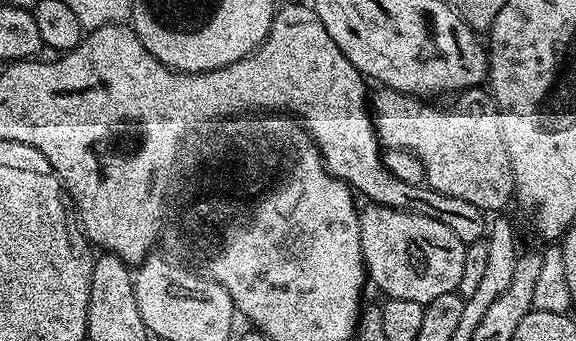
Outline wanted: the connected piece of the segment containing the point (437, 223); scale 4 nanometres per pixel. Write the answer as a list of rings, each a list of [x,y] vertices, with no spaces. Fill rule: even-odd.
[[[372,202],[364,205],[359,211],[359,231],[367,277],[370,285],[375,285],[383,296],[426,304],[437,300],[437,296],[454,294],[458,291],[461,271],[465,269],[467,243],[459,239],[453,228],[441,224],[441,220],[433,220],[433,216],[421,216],[408,210],[398,210]]]

